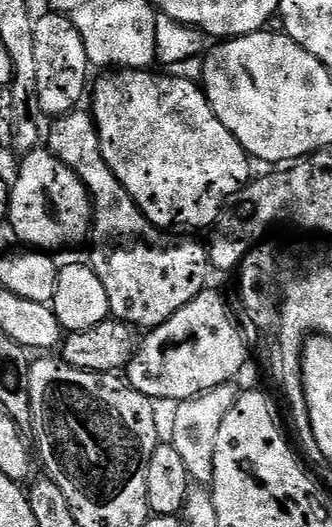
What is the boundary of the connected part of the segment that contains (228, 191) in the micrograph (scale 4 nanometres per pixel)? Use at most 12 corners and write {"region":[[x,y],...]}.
{"region":[[120,68],[90,113],[155,226],[215,226],[250,156],[188,78]]}

